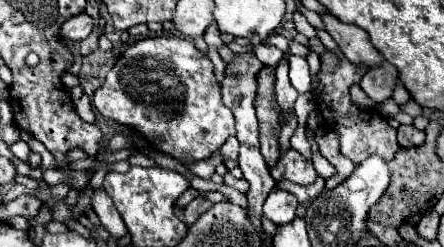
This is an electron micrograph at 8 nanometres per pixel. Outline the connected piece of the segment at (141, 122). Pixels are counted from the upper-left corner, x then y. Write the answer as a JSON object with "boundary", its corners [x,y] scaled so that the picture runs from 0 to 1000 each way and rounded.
{"boundary":[[[396,146],[329,154],[288,186],[261,243],[257,275],[243,291],[239,332],[212,372],[207,421],[230,470],[315,534],[347,607],[383,623],[419,680],[446,648],[473,640],[518,551],[527,551],[527,470],[500,421],[495,348],[486,340],[477,291],[477,251],[459,235],[432,170]]]}

